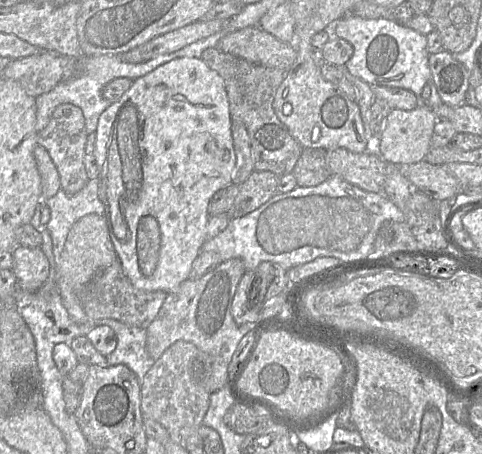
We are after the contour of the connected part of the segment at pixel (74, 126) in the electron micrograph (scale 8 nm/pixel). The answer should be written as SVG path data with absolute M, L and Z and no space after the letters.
M70 103L58 105L47 126L37 135L38 144L48 151L57 168L61 188L69 195L78 193L90 180L84 165L87 139L88 133L82 109Z

